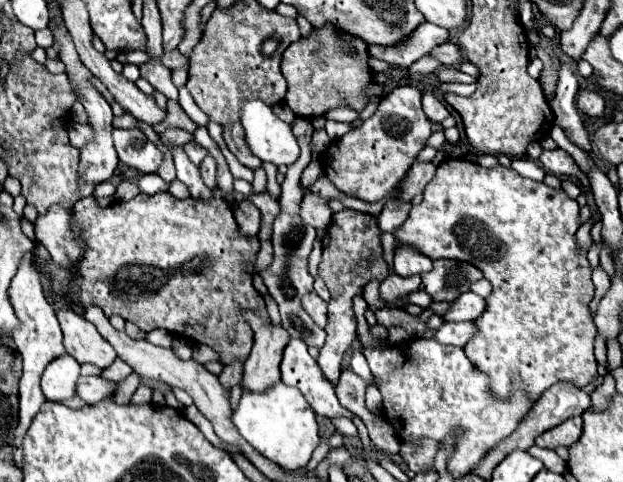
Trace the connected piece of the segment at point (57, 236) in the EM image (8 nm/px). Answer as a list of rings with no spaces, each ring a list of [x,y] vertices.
[[[51,206],[47,214],[39,216],[33,224],[37,240],[49,250],[53,262],[61,268],[69,268],[77,262],[83,250],[71,232],[71,216],[73,210],[67,212],[63,206]]]

